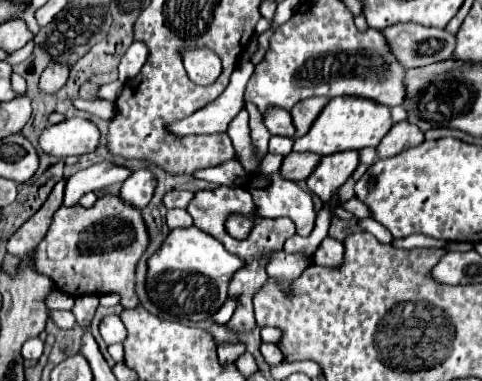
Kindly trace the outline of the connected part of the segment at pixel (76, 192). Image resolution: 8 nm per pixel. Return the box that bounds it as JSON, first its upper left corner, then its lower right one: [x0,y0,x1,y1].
[65,161,131,205]

